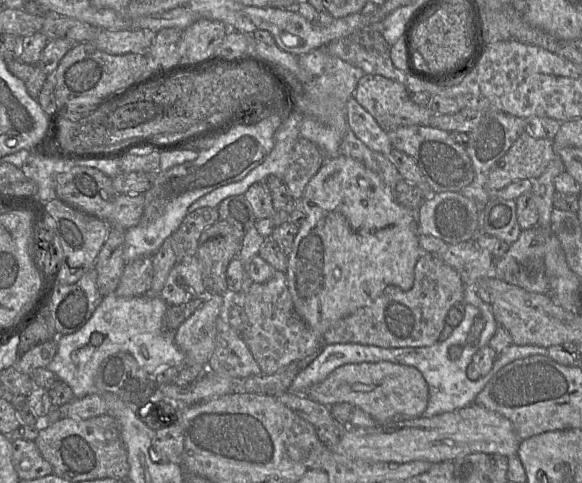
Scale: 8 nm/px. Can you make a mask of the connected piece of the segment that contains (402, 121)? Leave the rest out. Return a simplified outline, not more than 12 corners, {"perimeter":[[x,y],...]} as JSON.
{"perimeter":[[364,74],[356,101],[385,131],[429,126],[433,114],[407,88]]}

